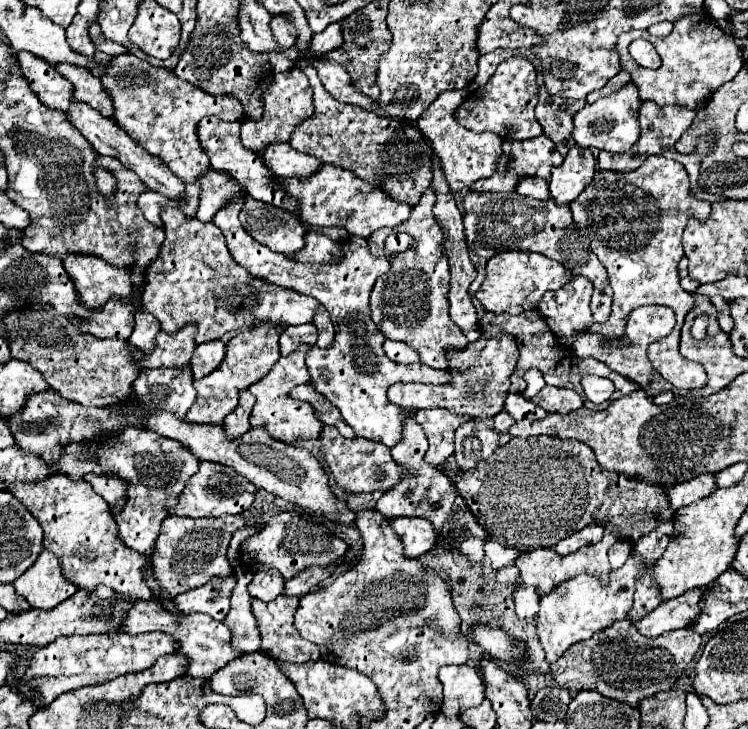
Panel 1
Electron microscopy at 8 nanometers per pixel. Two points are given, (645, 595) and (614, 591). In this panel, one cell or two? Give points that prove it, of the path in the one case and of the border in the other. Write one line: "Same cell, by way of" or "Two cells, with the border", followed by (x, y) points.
Two cells, with the border (619, 620), (627, 618), (628, 611), (631, 611), (631, 608), (633, 608), (635, 586), (637, 578), (642, 573), (642, 567)

